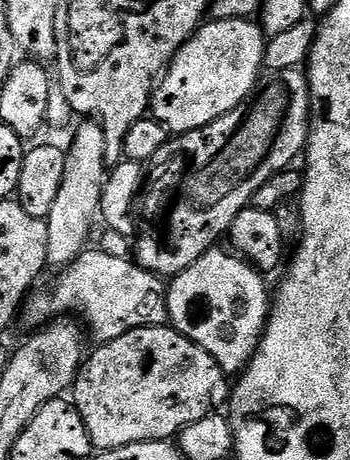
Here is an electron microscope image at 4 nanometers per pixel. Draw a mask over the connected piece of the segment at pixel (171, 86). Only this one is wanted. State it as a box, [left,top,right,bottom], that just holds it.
[151,19,266,134]

